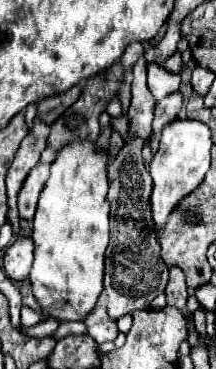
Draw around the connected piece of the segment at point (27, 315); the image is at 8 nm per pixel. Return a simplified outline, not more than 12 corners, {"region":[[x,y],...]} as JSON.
{"region":[[22,306],[22,326],[46,320],[44,314]]}

